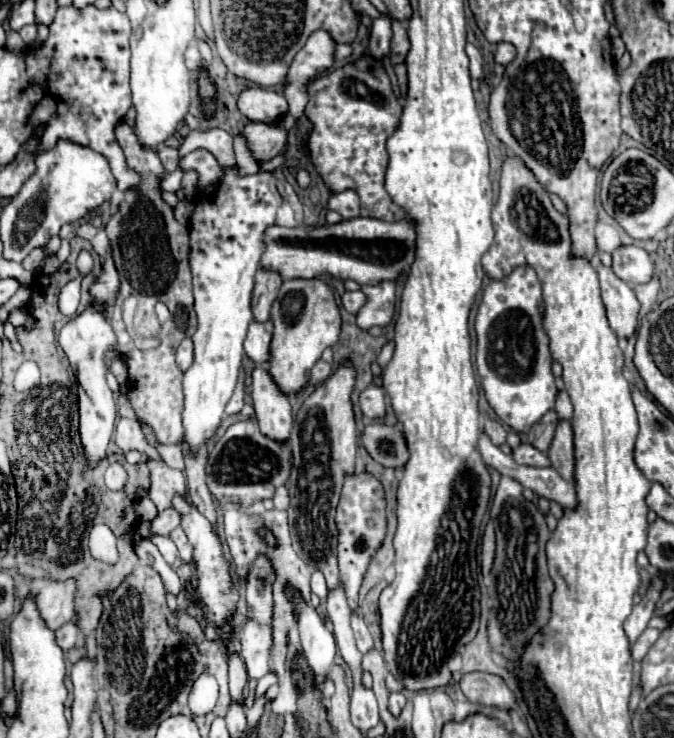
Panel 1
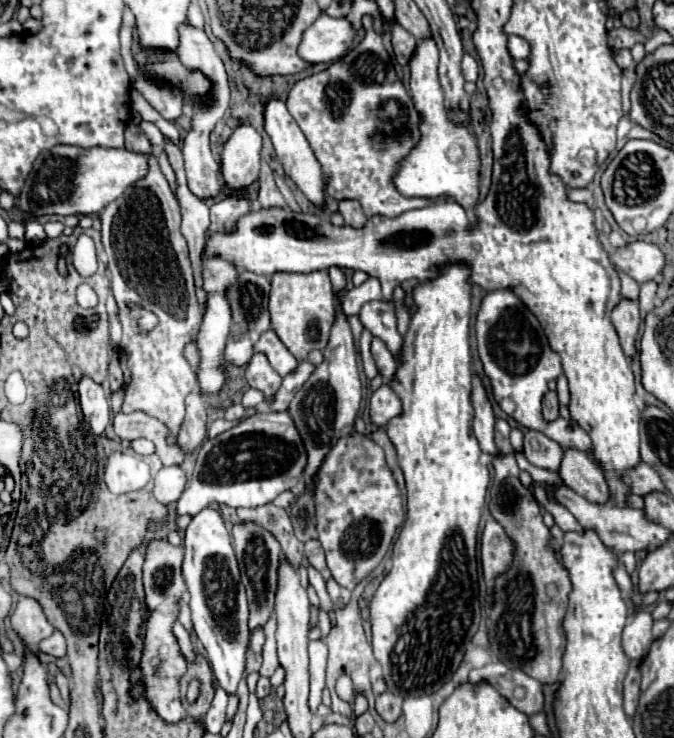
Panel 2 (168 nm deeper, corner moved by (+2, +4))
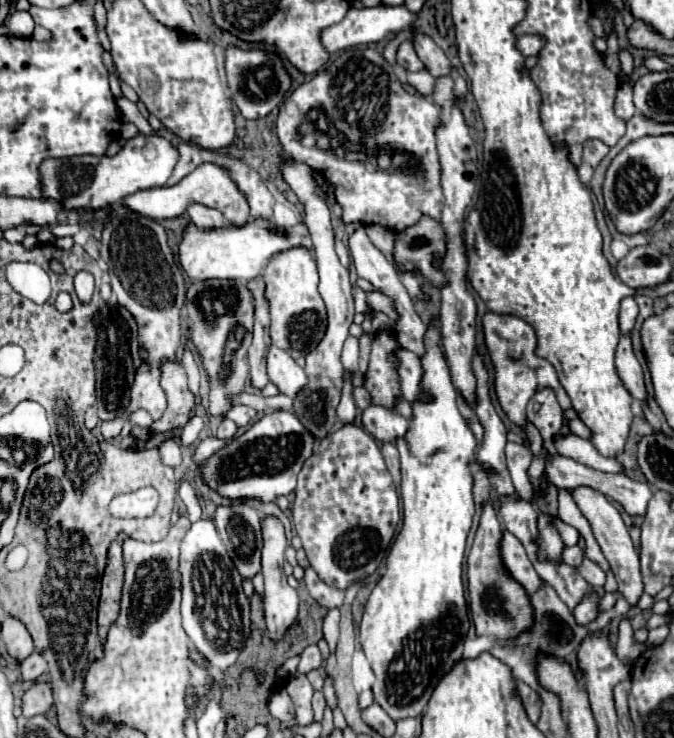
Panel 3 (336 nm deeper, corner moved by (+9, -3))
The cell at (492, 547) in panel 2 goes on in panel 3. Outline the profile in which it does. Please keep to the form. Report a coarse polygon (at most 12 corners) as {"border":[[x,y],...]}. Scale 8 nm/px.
{"border":[[503,533],[501,555],[509,573],[533,595],[543,579],[525,547]]}

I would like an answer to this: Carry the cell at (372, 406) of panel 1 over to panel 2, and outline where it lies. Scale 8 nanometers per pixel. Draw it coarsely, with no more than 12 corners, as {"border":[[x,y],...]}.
{"border":[[388,384],[370,396],[370,420],[386,426],[402,412],[400,398]]}

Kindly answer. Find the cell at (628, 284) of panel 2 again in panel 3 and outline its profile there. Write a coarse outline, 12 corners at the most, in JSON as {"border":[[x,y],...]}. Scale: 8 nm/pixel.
{"border":[[633,297],[621,301],[621,333],[631,333],[639,307]]}

